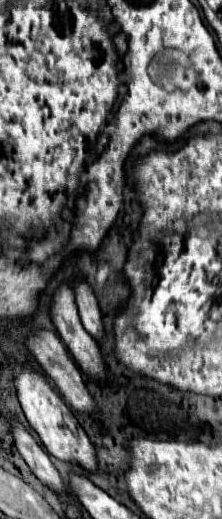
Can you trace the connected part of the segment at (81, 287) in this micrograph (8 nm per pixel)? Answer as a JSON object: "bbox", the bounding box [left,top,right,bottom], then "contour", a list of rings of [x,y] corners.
{"bbox":[74,284,106,342],"contour":[[[78,284],[74,292],[76,292],[76,304],[80,310],[80,318],[82,318],[84,328],[100,342],[104,338],[106,330],[104,330],[100,306],[98,306],[98,300],[96,300],[92,288],[88,284]]]}

